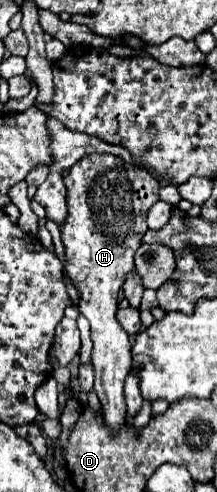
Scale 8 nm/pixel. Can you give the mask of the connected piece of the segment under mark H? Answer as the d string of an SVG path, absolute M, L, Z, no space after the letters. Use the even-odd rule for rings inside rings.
M92 153L80 159L70 173L64 177L64 185L68 189L66 203L68 203L68 217L62 225L62 243L66 247L66 257L68 265L66 271L70 279L74 281L78 293L80 293L80 313L90 321L90 331L92 331L92 367L94 367L94 389L96 395L102 403L102 415L104 423L112 433L118 433L120 427L126 425L126 407L124 407L124 379L128 377L128 371L132 371L130 365L130 339L128 333L120 327L116 321L116 309L118 309L118 291L122 287L124 275L134 267L132 259L136 249L142 245L142 235L148 229L146 227L146 213L148 209L158 201L158 189L160 183L156 179L138 167L128 167L120 157L110 155L110 153ZM106 173L106 185L94 185L100 175Z

